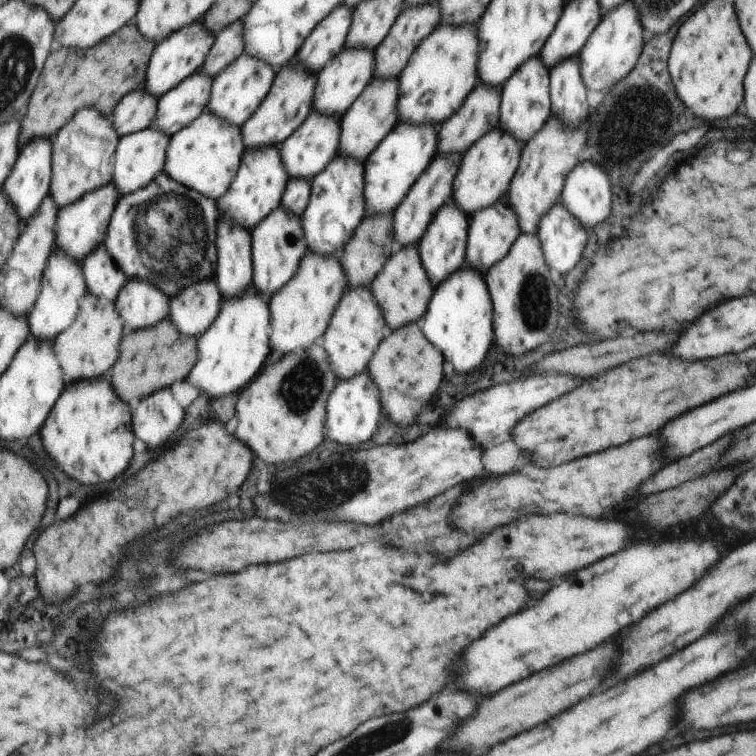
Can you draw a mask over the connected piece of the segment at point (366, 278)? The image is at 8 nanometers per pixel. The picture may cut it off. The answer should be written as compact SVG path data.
M387 212L383 216L365 216L338 255L339 264L347 278L345 289L359 288L359 286L370 288L370 283L377 278L378 272L385 266L386 260L393 254L395 248L393 212Z

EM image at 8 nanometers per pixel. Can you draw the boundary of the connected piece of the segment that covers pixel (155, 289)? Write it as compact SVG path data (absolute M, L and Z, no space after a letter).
M128 280L118 294L117 305L123 312L128 331L157 326L170 316L172 297L165 296L159 286L149 280Z

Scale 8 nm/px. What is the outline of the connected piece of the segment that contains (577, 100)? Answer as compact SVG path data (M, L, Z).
M569 56L550 70L551 114L569 128L579 126L587 118L585 82L580 71L579 56Z

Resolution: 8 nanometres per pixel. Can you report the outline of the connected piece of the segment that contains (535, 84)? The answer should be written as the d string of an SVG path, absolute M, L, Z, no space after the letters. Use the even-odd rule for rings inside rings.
M539 56L527 59L526 62L515 71L515 76L503 84L503 100L501 100L501 118L503 124L499 128L507 128L515 140L521 140L524 144L533 138L535 134L545 126L549 116L549 96L547 96L547 70L543 68L543 62Z

